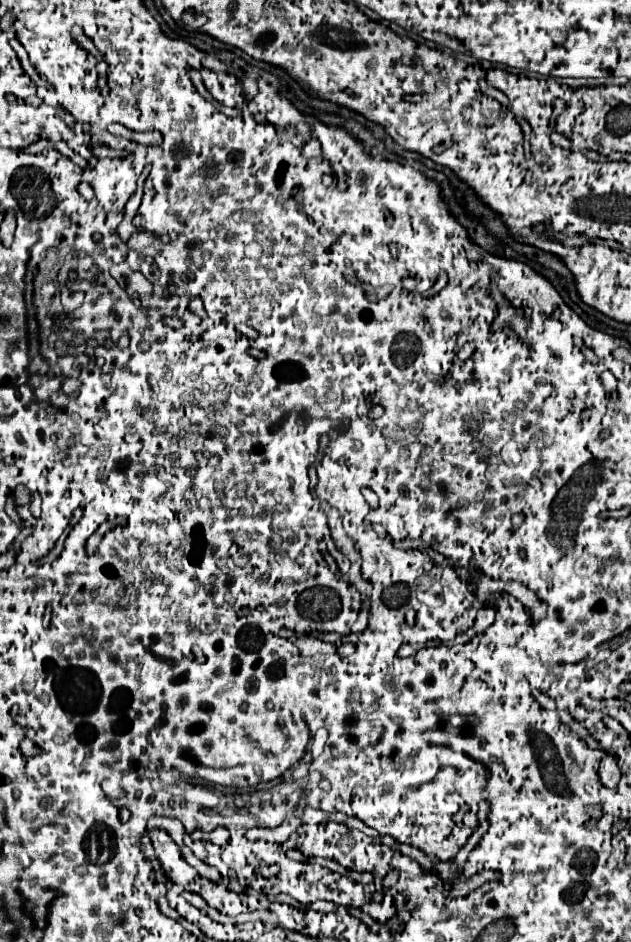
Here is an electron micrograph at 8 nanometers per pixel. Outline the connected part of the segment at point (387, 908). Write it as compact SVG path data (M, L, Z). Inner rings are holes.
M368 899L364 905L360 905L360 907L372 907L372 915L374 915L374 919L378 919L378 921L386 921L386 919L390 919L390 917L396 917L396 905L394 905L394 899L384 899L384 901L380 901L380 903L374 903L372 899Z

